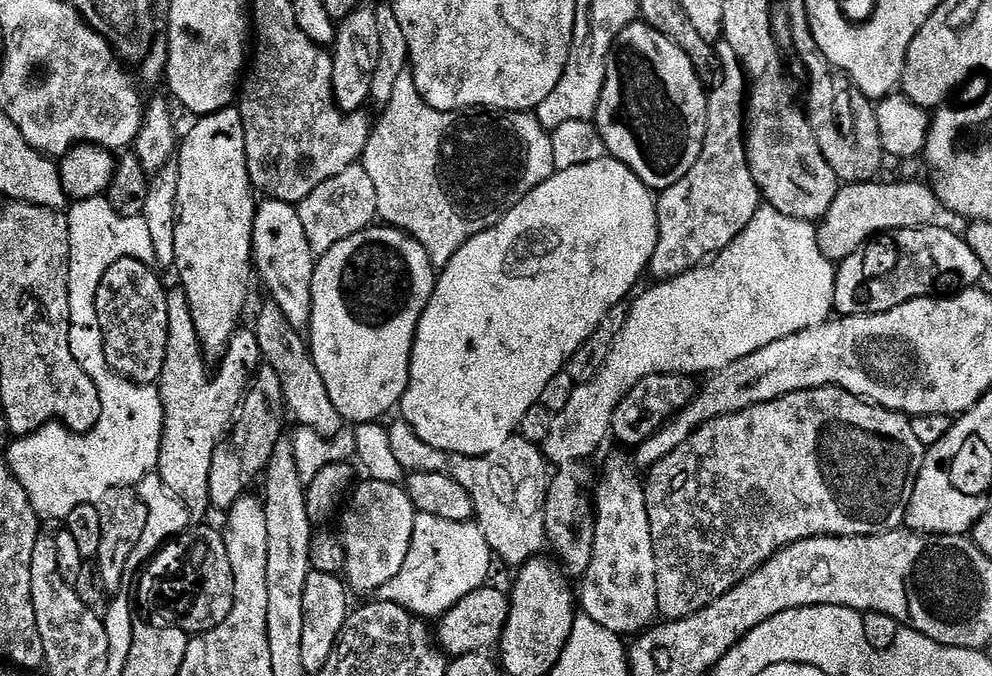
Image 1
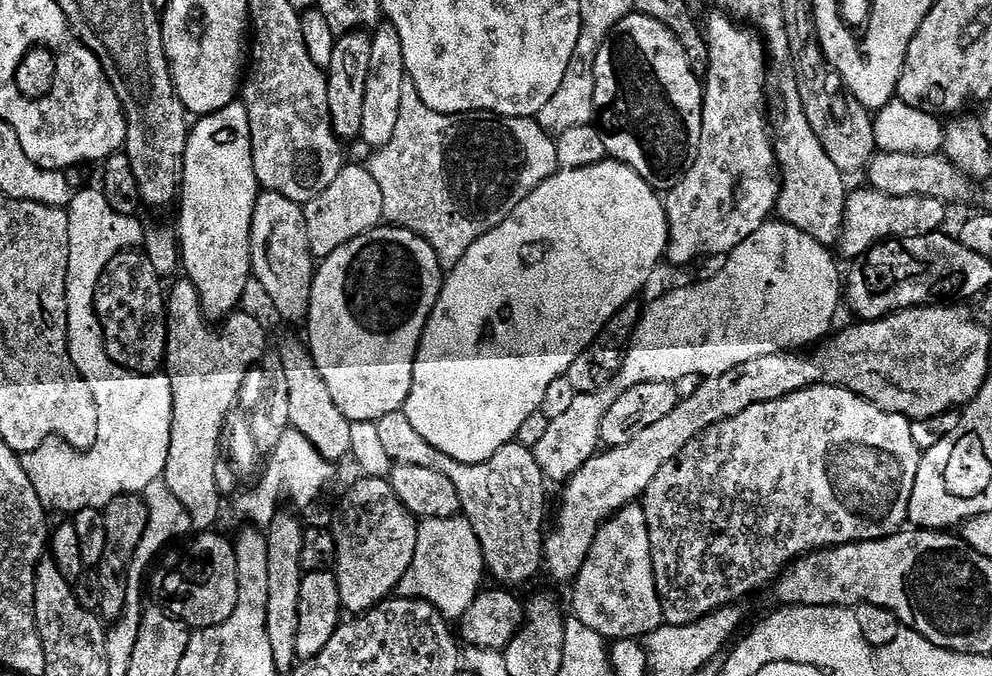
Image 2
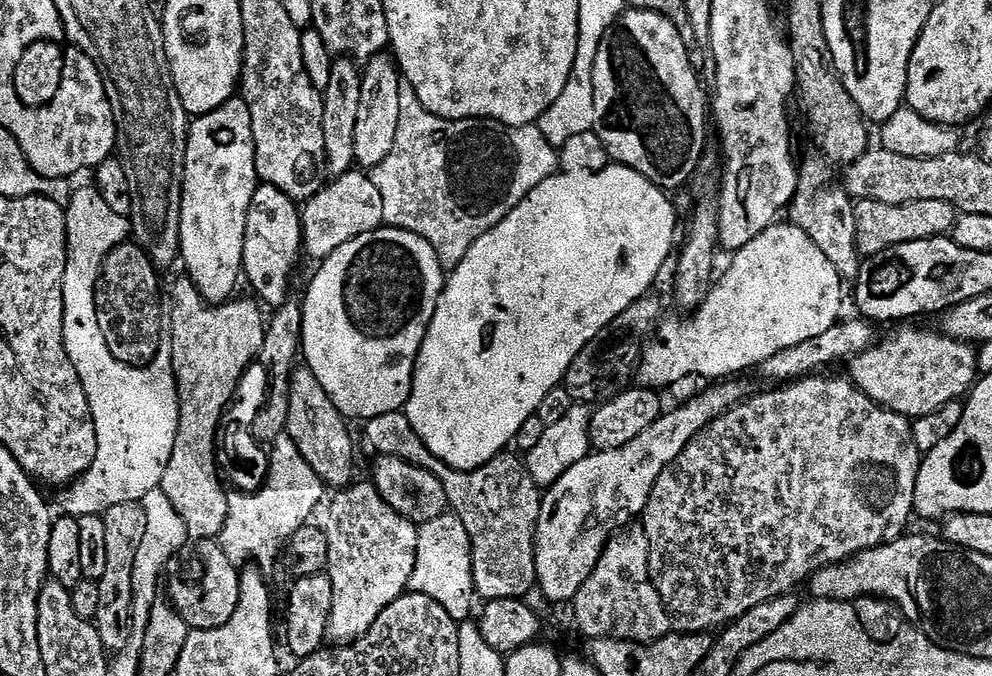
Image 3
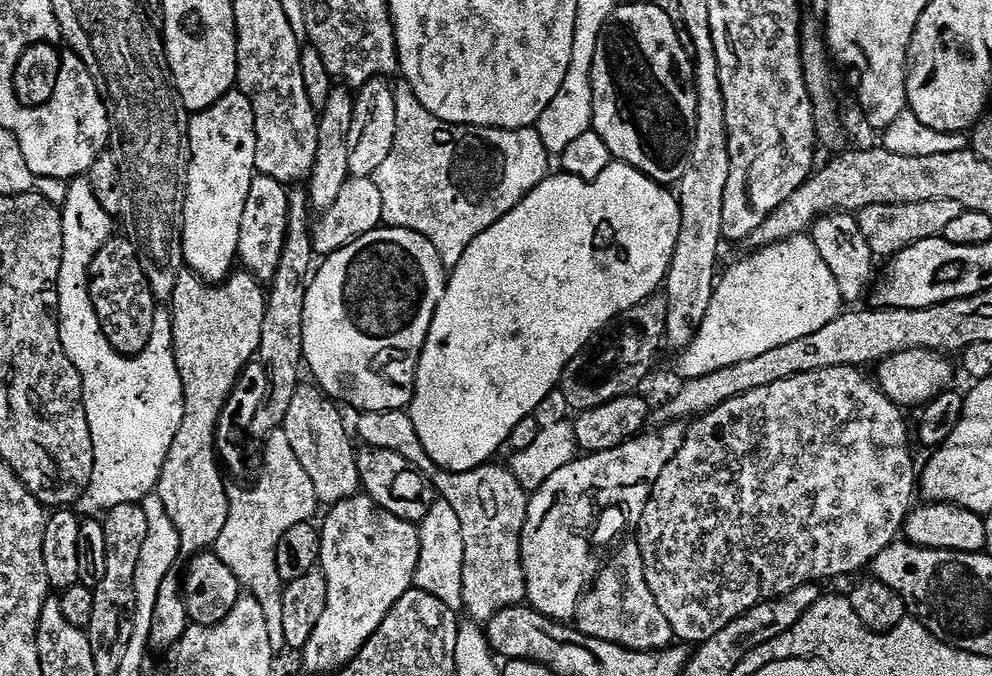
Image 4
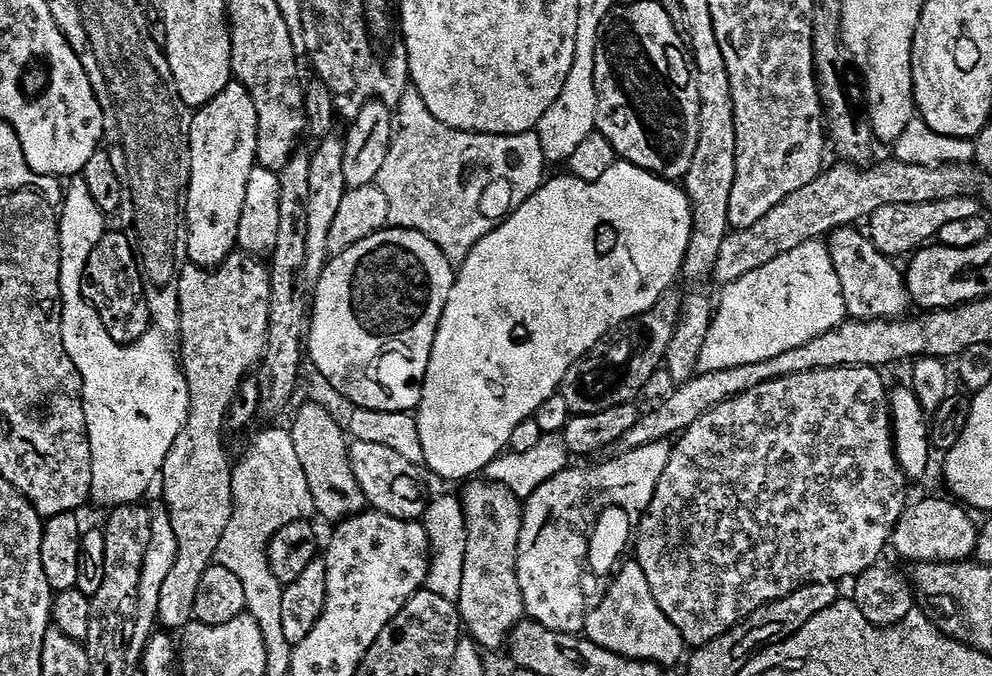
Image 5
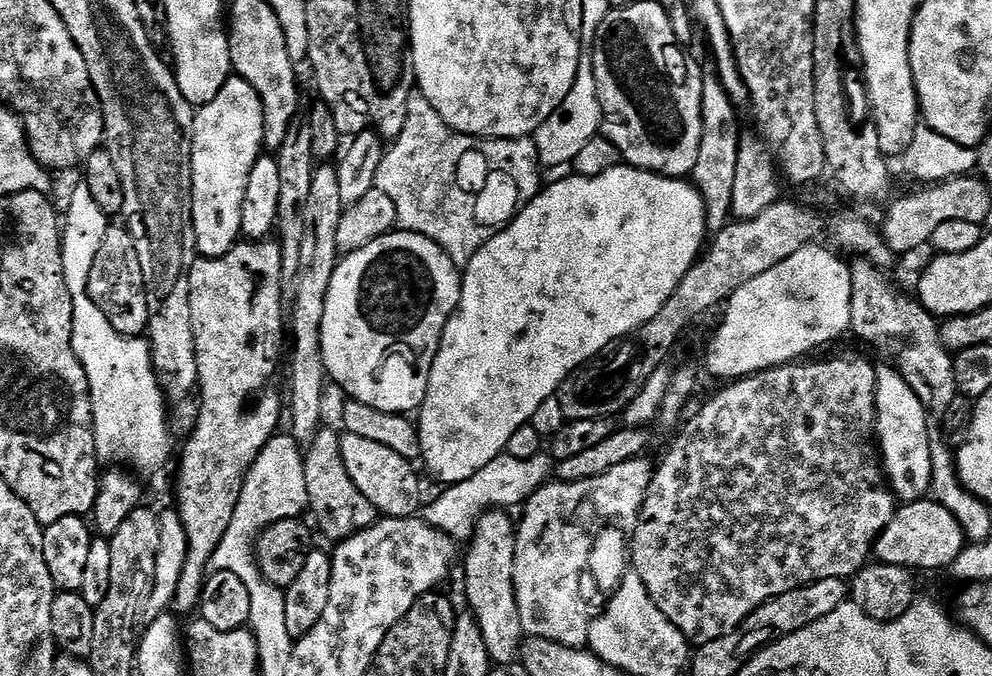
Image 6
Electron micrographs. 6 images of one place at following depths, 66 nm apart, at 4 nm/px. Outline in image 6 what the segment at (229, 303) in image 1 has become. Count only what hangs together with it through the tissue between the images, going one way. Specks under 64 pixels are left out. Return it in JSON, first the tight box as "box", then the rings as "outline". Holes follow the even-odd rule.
{"box":[192,76,265,259],"outline":[[[232,76],[216,98],[197,109],[192,124],[192,221],[197,253],[203,259],[221,257],[235,245],[240,235],[242,201],[254,162],[262,154],[265,116],[261,98],[244,79]]]}

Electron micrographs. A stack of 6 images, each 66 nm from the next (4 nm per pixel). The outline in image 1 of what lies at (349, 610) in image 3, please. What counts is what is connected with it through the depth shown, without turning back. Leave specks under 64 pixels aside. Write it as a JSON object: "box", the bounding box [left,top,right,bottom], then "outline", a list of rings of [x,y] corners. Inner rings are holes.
{"box":[338,478,418,593],"outline":[[[369,478],[364,482],[365,484],[355,485],[343,509],[344,517],[342,512],[338,525],[340,541],[346,546],[346,566],[343,575],[346,577],[347,587],[353,593],[375,593],[390,578],[394,578],[394,574],[398,574],[402,562],[406,560],[414,522],[418,515],[407,491],[399,483],[391,484]]]}

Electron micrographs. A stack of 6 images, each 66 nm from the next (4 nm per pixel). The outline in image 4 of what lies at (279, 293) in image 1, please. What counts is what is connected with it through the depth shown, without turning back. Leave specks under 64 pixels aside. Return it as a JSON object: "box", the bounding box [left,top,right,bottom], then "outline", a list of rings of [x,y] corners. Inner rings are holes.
{"box":[238,174,290,282],"outline":[[[256,174],[250,182],[250,192],[242,213],[241,234],[238,238],[238,260],[261,282],[272,281],[282,259],[282,250],[287,238],[287,219],[290,217],[288,193],[289,189],[282,182],[269,176]]]}

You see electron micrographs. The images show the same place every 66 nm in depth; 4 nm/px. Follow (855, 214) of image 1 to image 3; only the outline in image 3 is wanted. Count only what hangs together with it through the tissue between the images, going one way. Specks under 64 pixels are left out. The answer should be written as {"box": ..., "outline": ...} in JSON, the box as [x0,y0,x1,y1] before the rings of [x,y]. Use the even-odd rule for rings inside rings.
{"box":[856,200,957,258],"outline":[[[861,200],[856,204],[856,246],[861,257],[867,258],[876,256],[887,248],[893,248],[895,244],[945,235],[956,223],[957,215],[952,204],[941,201],[918,200],[909,204],[887,204]]]}

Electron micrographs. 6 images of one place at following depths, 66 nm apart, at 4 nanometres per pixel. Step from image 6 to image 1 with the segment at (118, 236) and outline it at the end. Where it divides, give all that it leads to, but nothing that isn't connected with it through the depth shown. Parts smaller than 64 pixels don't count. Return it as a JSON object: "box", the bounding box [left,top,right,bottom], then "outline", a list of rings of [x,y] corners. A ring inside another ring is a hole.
{"box":[96,257,168,385],"outline":[[[122,257],[106,270],[96,295],[98,322],[104,335],[102,359],[115,375],[135,384],[155,385],[166,362],[168,292],[152,271],[141,261]]]}

